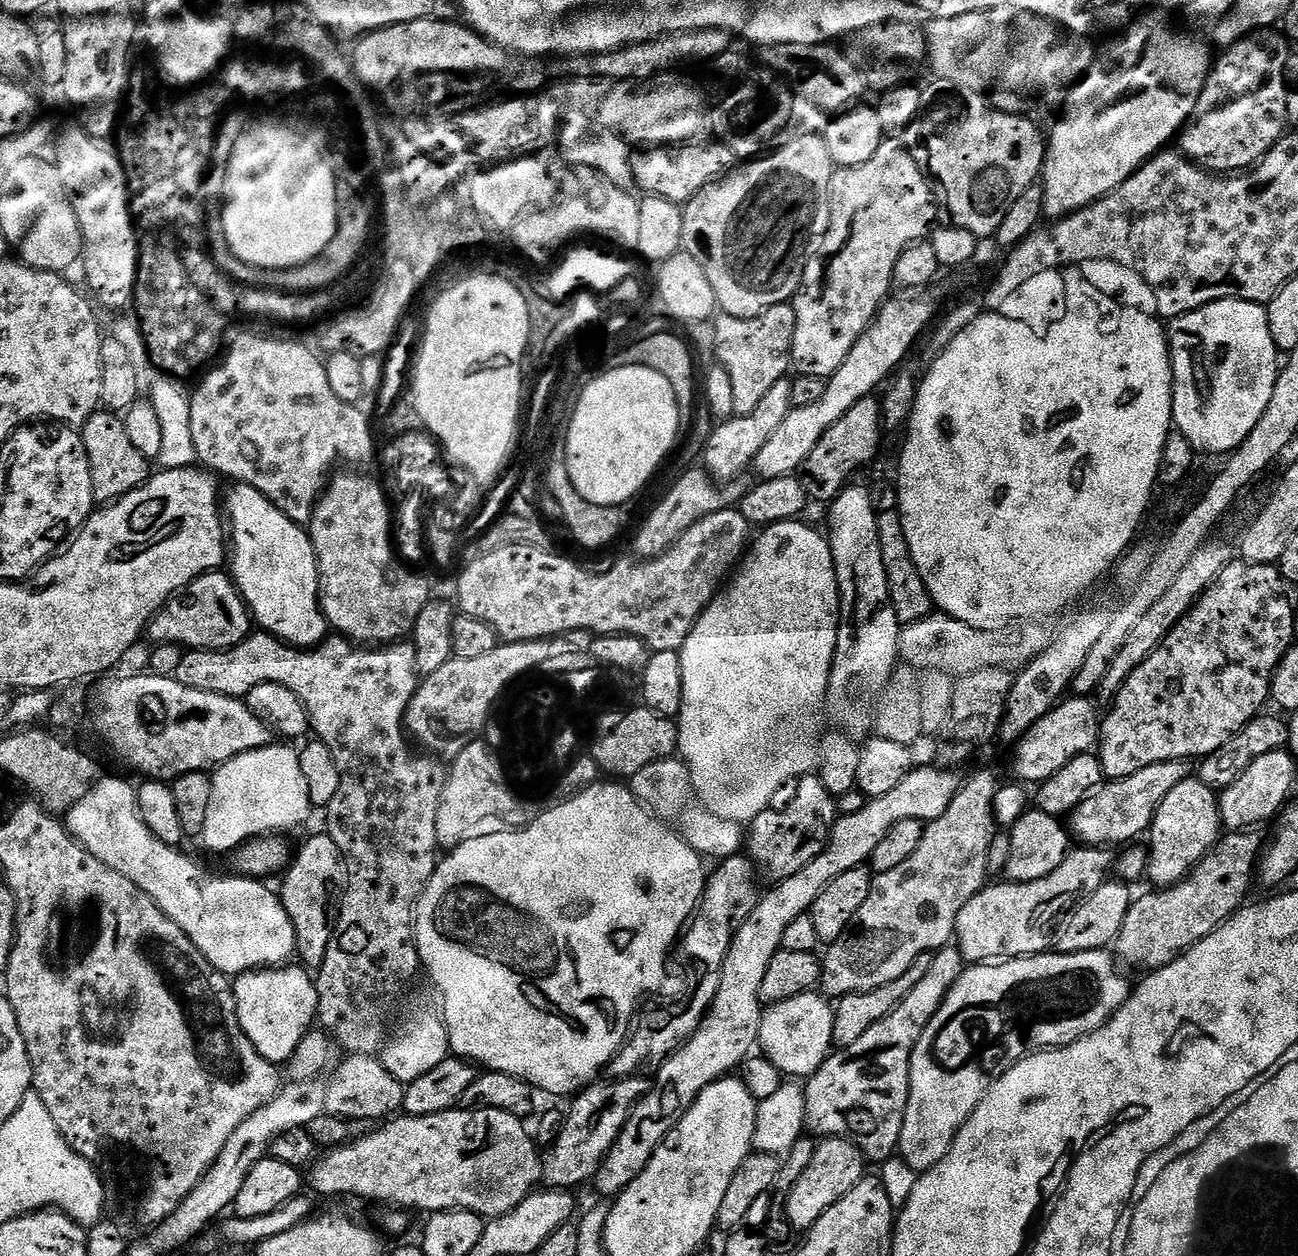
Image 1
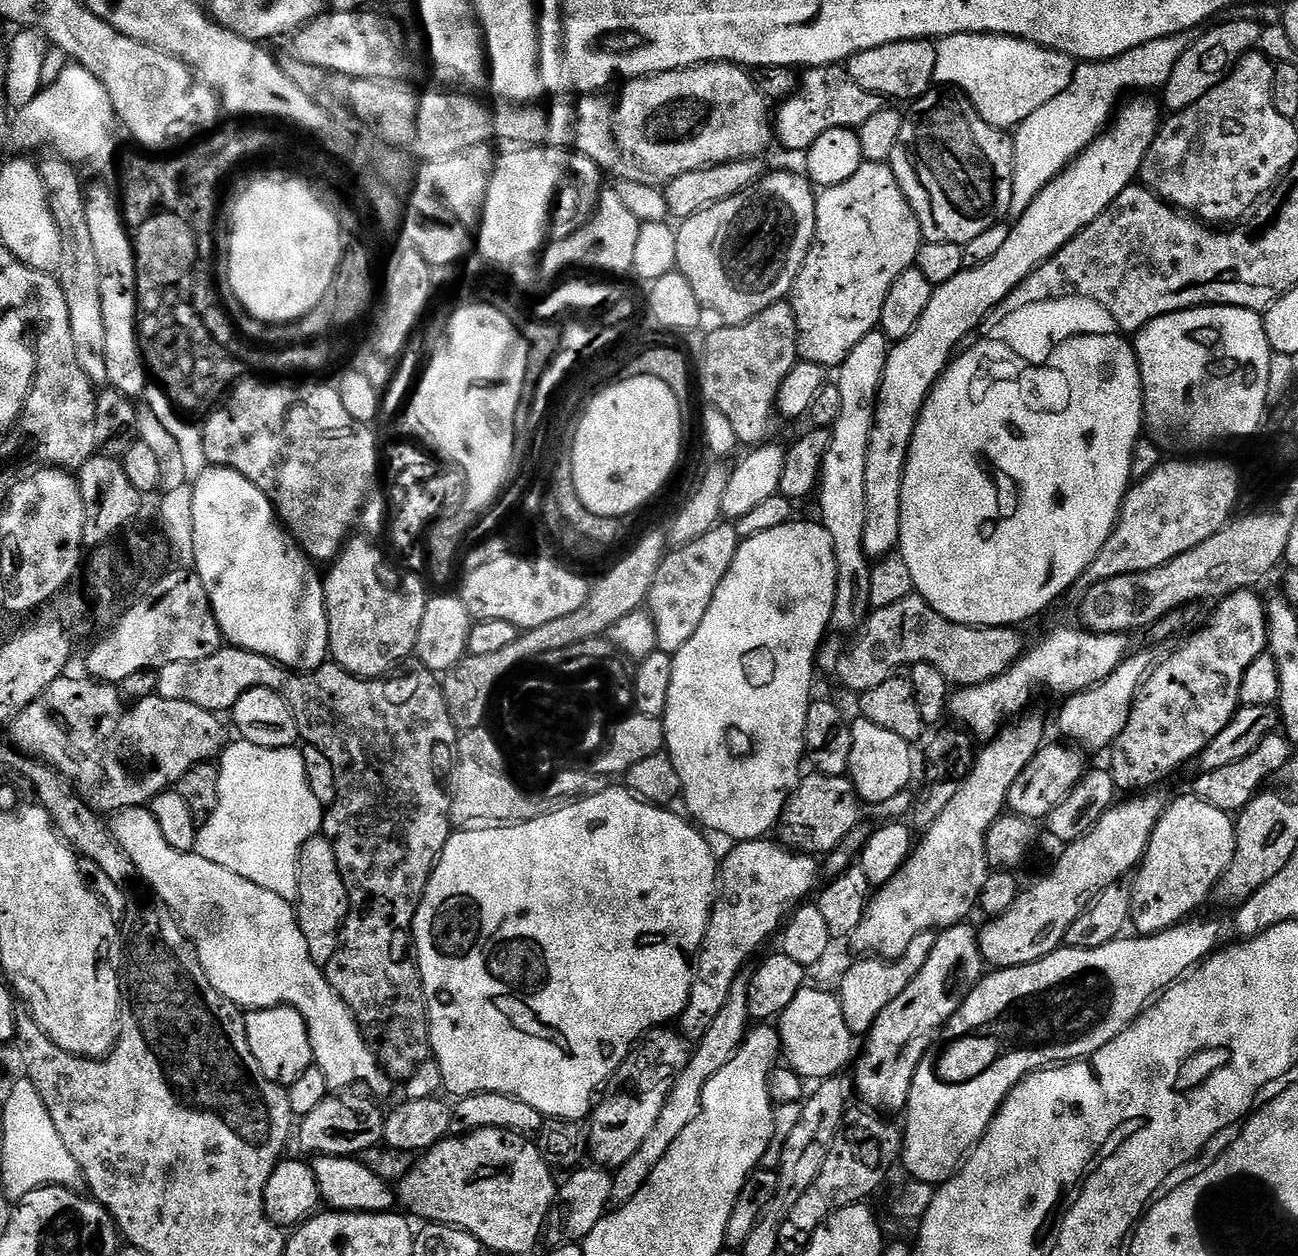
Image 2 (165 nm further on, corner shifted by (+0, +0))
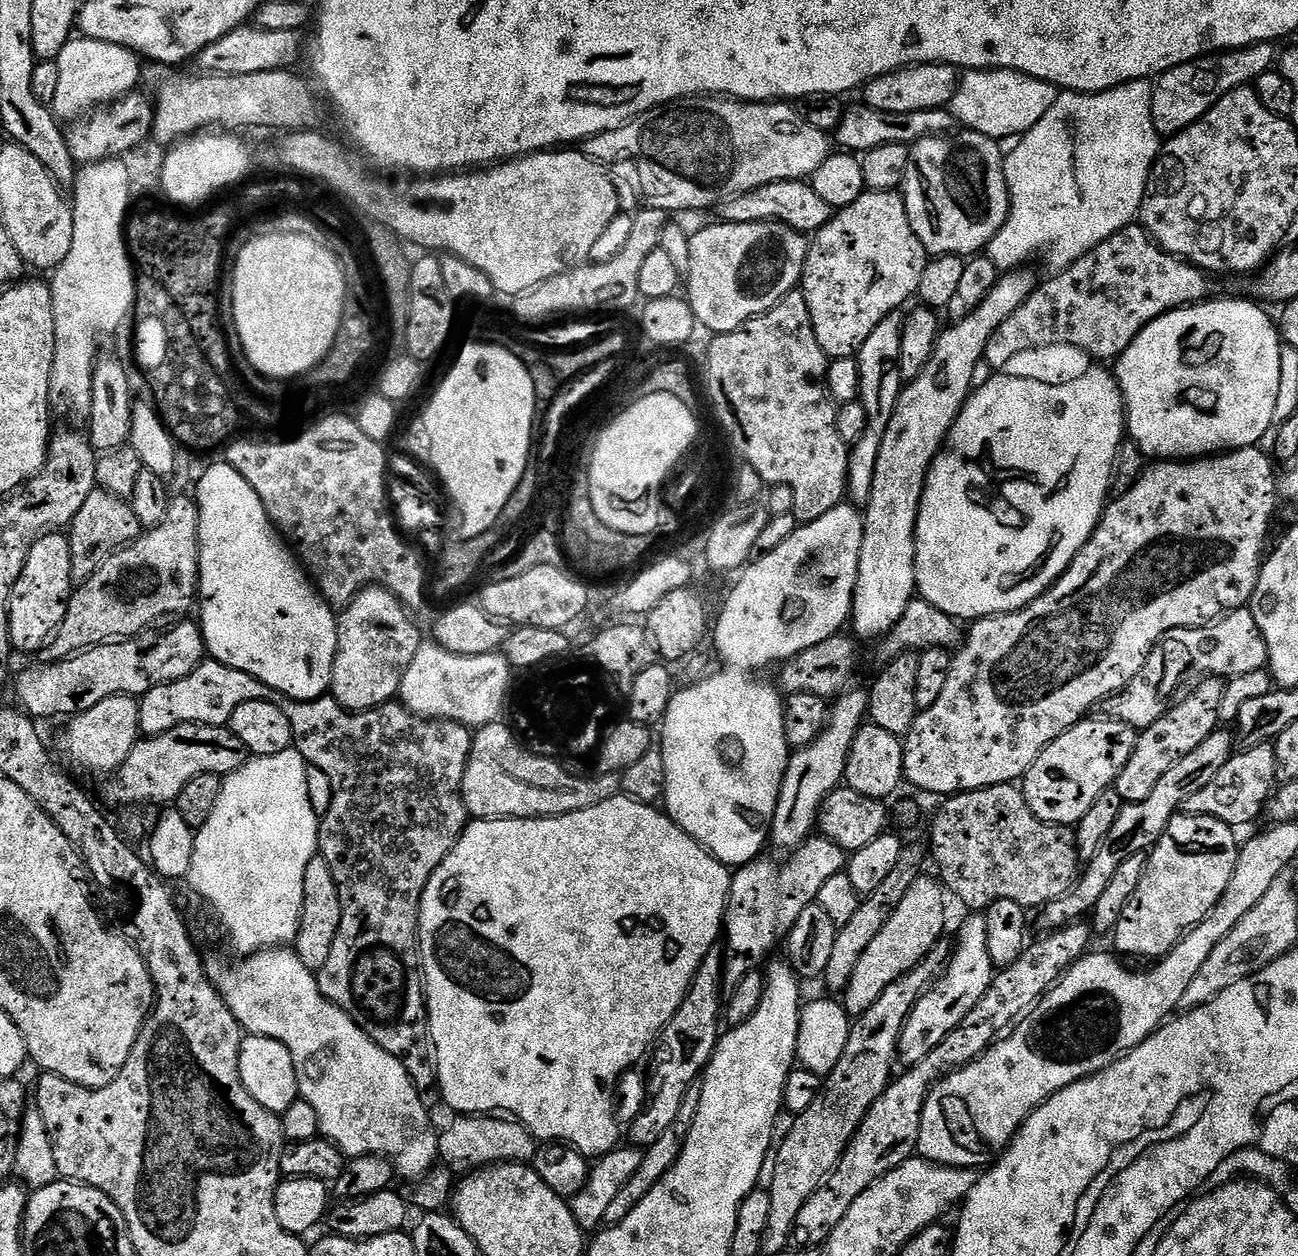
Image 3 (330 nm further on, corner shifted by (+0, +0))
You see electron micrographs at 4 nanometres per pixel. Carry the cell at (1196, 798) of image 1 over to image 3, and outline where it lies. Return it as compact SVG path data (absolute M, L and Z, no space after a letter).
M1189 812L1172 816L1162 838L1158 838L1158 842L1147 853L1148 865L1142 874L1142 882L1138 882L1134 898L1130 898L1126 910L1122 910L1122 918L1118 918L1116 931L1111 933L1110 940L1116 943L1115 951L1125 952L1128 956L1162 957L1190 929L1211 916L1222 894L1226 894L1226 886L1230 886L1230 874L1234 874L1234 866L1238 862L1241 845L1238 840L1236 844L1236 836L1234 829L1218 818L1195 816Z

